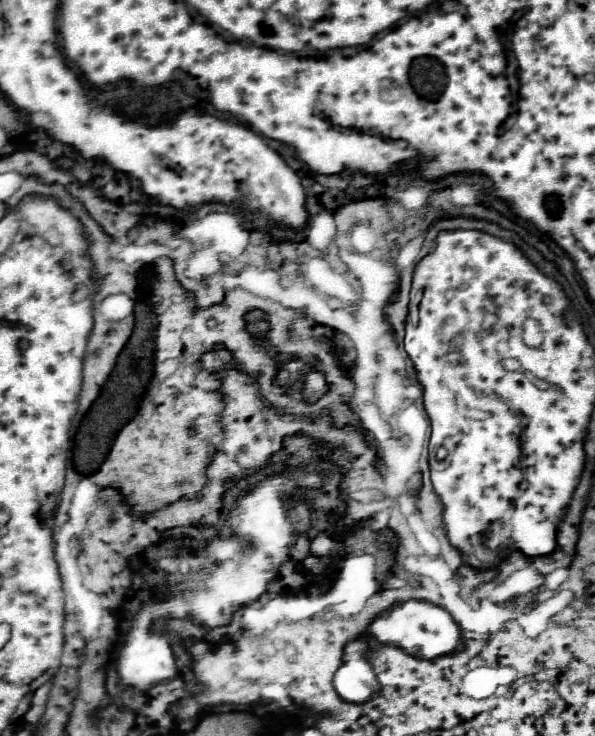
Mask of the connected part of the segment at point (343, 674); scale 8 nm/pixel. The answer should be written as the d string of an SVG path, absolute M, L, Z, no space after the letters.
M349 650L343 666L335 674L335 690L347 702L365 702L377 690L375 676L369 674L369 662L361 656L361 652Z

